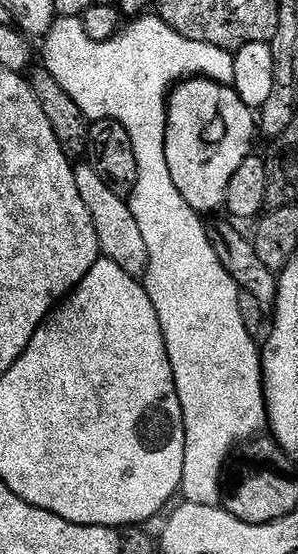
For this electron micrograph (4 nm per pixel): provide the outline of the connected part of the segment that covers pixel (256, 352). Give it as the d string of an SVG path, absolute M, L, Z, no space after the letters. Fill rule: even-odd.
M54 17L53 27L43 36L45 47L39 50L39 54L40 57L41 54L45 57L43 59L45 70L51 72L51 76L55 76L55 80L59 80L59 85L62 86L63 92L67 92L67 96L71 96L71 100L75 100L75 104L79 104L79 108L84 112L90 123L98 122L99 120L115 120L119 124L123 124L123 128L127 128L127 136L131 136L131 148L135 150L137 179L135 180L135 188L132 194L128 195L127 201L131 212L135 216L136 223L139 224L139 229L143 231L143 244L147 248L147 256L149 257L149 266L143 275L143 285L147 296L151 296L151 304L155 304L155 316L159 316L159 324L163 328L163 340L167 344L167 356L171 360L171 372L175 376L175 388L179 396L179 404L183 408L183 420L185 421L183 480L181 481L179 494L184 501L191 504L216 506L221 501L221 476L225 473L225 468L230 461L231 455L242 442L249 441L258 433L257 426L264 427L267 422L265 385L261 379L261 350L259 349L259 342L253 339L256 337L250 330L243 328L243 316L239 313L239 296L242 292L235 284L235 280L231 280L231 276L227 276L227 268L223 268L223 264L219 264L219 258L215 256L215 250L211 248L207 226L201 223L204 222L202 215L193 210L191 204L187 204L187 200L183 200L183 196L179 196L179 188L175 188L175 180L171 180L171 168L167 168L167 152L165 151L165 112L173 87L177 83L185 81L186 78L210 78L212 82L232 86L235 80L235 60L230 51L219 48L215 44L207 44L199 40L187 40L187 36L179 36L179 32L175 32L175 28L167 25L161 17L149 17L134 17L130 21L133 23L130 26L128 23L118 33L117 37L109 42L91 40L91 36L87 36L87 32L83 32L83 24L79 18Z

